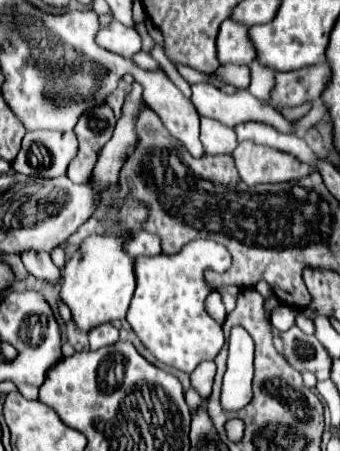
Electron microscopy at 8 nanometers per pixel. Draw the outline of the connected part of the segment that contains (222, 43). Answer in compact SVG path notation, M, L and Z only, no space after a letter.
M225 20L217 36L217 56L221 64L251 64L255 60L255 48L249 38L249 26Z

